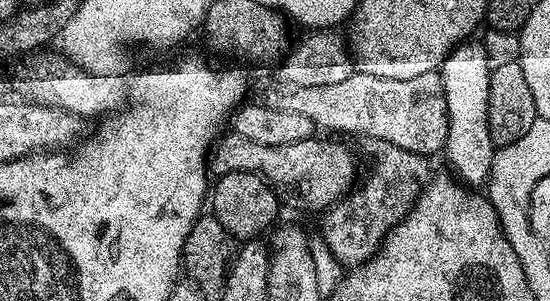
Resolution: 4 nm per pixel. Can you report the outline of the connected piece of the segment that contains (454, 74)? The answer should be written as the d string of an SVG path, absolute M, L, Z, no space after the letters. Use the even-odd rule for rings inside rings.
M473 43L458 44L439 69L447 102L447 142L443 156L449 159L453 167L452 175L466 186L484 185L488 181L495 151L487 118L491 63L484 46Z

